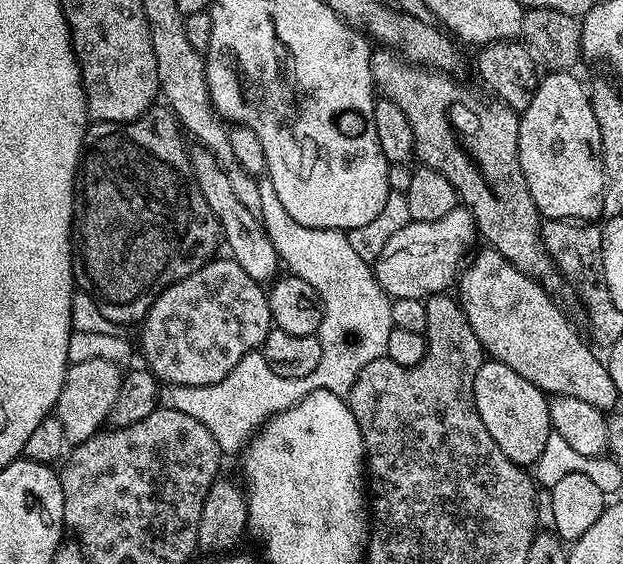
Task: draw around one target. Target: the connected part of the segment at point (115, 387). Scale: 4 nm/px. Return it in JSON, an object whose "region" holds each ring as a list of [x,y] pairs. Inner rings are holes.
{"region":[[[104,358],[84,360],[67,367],[63,387],[60,388],[54,409],[55,417],[64,428],[67,443],[77,444],[88,440],[105,425],[112,404],[116,402],[116,396],[119,395],[122,375],[119,365]]]}

